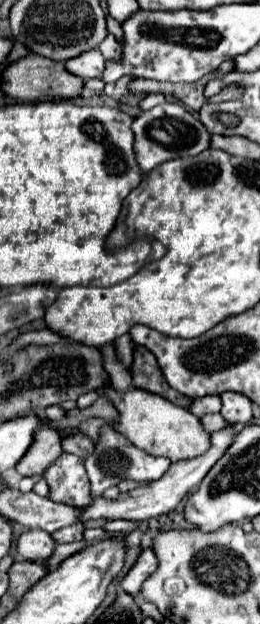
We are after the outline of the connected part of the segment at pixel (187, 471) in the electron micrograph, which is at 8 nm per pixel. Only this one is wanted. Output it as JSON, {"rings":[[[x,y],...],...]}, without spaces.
{"rings":[[[226,427],[222,431],[216,431],[212,433],[212,447],[196,457],[196,459],[188,459],[188,461],[178,461],[178,463],[172,463],[170,469],[166,471],[166,475],[162,475],[162,479],[158,481],[152,481],[152,483],[146,483],[146,485],[140,485],[138,489],[134,491],[128,491],[128,493],[120,493],[118,499],[110,501],[110,499],[104,499],[104,497],[98,497],[98,499],[92,499],[92,503],[88,507],[82,507],[82,523],[90,521],[90,519],[106,519],[106,521],[114,521],[114,519],[126,519],[126,521],[146,521],[146,519],[152,519],[152,517],[158,517],[162,513],[170,513],[192,489],[198,487],[198,483],[204,479],[204,475],[210,471],[210,467],[226,453],[226,449],[232,445],[232,439],[234,439],[234,427]]]}

